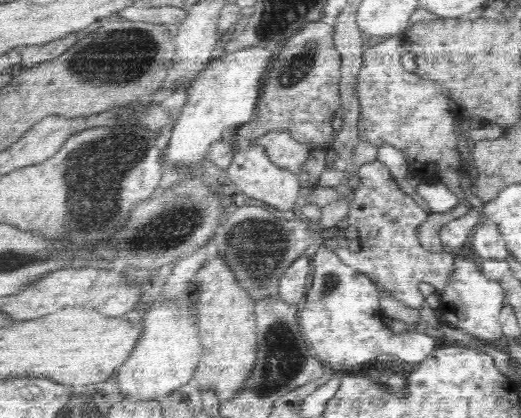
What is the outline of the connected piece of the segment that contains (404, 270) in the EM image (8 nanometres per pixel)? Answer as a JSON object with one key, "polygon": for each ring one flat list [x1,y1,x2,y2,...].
{"polygon":[[375,160,359,166,360,187,354,191,348,215,341,227,354,225,358,230,361,251,356,255,359,272,369,276,375,285,383,286,391,297,407,305,410,311,417,311,425,303,425,296,419,291,420,283,428,283,441,291,450,280,454,268,454,257,431,257,417,239,417,228,428,213,417,206,411,196,399,189,389,168]]}

